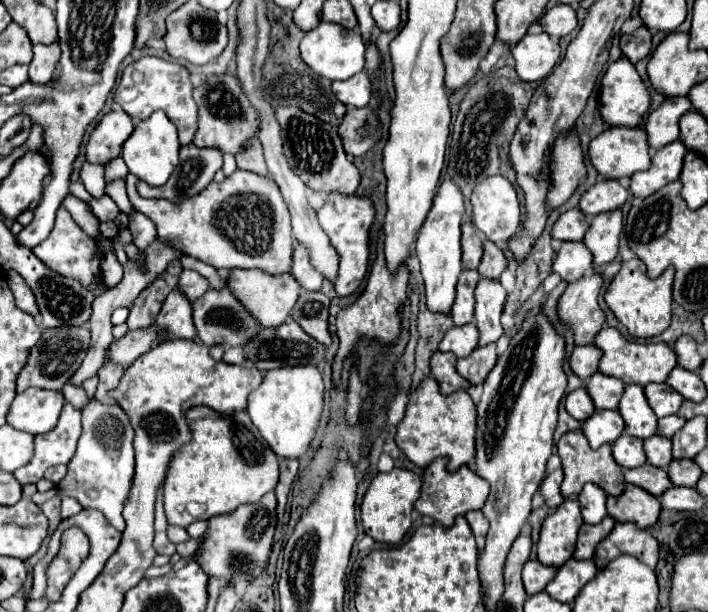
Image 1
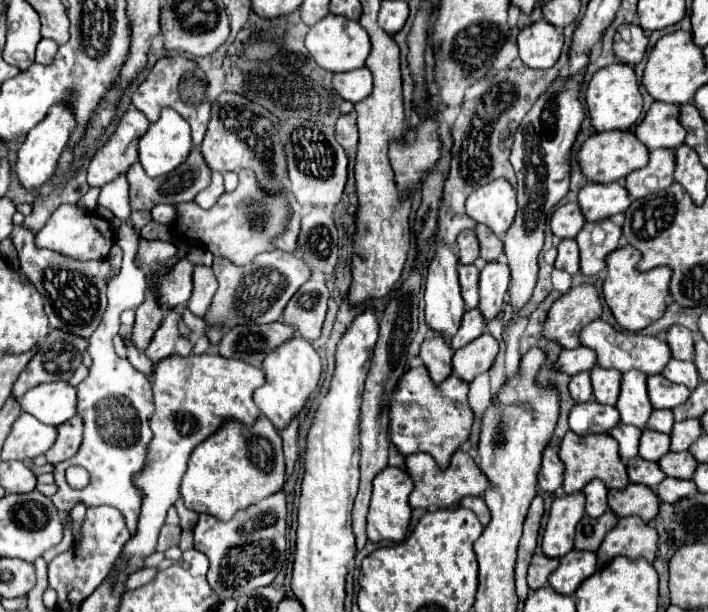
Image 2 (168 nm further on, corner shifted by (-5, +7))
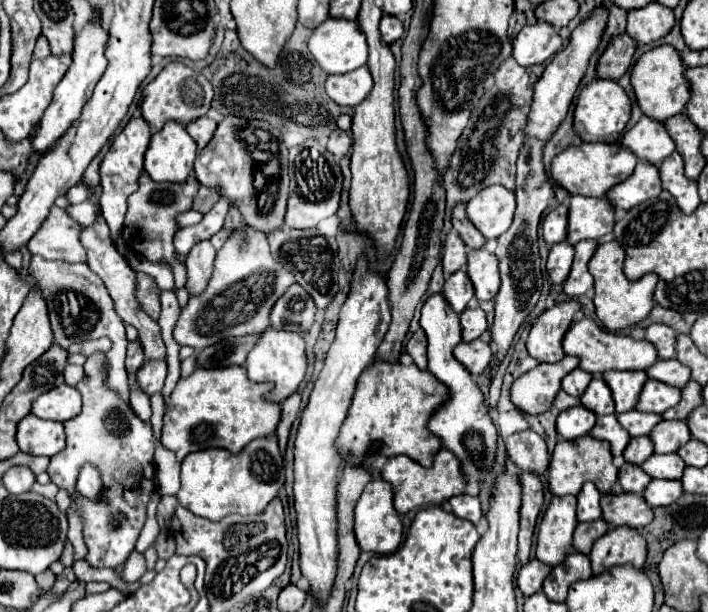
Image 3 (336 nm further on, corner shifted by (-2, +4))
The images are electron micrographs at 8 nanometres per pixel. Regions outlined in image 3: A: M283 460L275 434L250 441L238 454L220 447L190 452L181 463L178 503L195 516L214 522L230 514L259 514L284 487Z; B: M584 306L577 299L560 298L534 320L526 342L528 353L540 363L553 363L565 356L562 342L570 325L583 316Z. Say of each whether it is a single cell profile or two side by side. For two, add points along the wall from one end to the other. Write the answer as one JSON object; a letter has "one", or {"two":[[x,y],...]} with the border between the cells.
{"A":"one","B":"one"}

